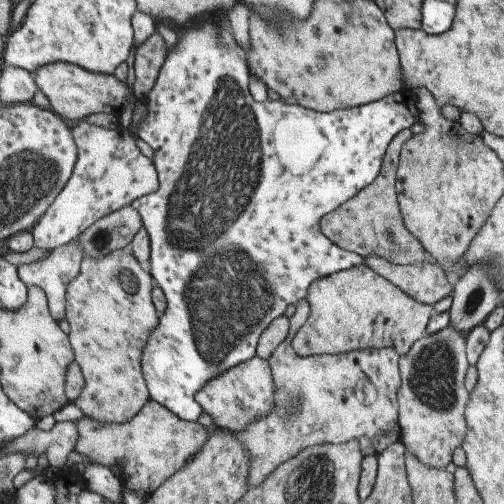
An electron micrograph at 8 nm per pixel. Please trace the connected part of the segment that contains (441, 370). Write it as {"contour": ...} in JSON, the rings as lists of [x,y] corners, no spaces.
{"contour":[[[450,325],[437,333],[420,337],[412,343],[410,350],[399,358],[401,387],[397,394],[398,424],[401,430],[400,442],[408,453],[417,458],[422,465],[444,469],[453,460],[455,448],[461,446],[467,424],[464,411],[469,401],[469,393],[464,387],[468,360],[465,356],[465,336]]]}

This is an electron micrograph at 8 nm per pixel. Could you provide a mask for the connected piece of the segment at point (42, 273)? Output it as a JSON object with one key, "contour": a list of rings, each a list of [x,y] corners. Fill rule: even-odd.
{"contour":[[[74,240],[52,249],[39,261],[18,267],[22,282],[44,290],[50,314],[58,324],[65,318],[67,286],[79,275],[83,258],[81,248]]]}

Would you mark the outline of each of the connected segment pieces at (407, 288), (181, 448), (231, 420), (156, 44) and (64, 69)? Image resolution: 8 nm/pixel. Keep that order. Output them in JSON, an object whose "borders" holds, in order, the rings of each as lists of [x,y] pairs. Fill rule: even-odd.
{"borders":[[[[370,255],[364,264],[425,305],[434,305],[453,291],[452,278],[432,259],[419,265],[395,265],[383,256]]],[[[152,400],[125,423],[103,423],[85,416],[75,425],[79,432],[75,449],[95,465],[109,469],[119,465],[122,486],[146,496],[178,472],[196,453],[200,453],[210,438],[209,430],[203,425],[182,420]]],[[[254,356],[208,380],[198,392],[195,392],[195,399],[203,412],[206,412],[220,429],[242,430],[255,418],[267,415],[274,406],[275,386],[271,367],[267,360]]],[[[154,32],[134,54],[133,90],[138,100],[146,100],[158,78],[163,62],[167,57],[167,48],[160,33]]],[[[50,63],[34,72],[35,83],[50,101],[51,110],[66,120],[82,120],[93,114],[115,114],[123,117],[130,102],[127,82],[116,78],[114,73],[92,72],[70,63]]]]}

